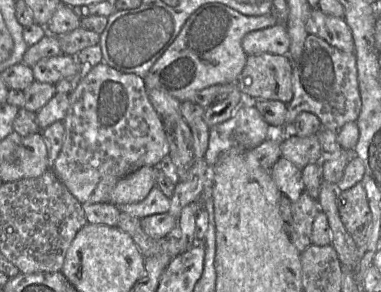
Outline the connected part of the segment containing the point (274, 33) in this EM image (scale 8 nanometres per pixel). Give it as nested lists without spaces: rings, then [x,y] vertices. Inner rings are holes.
[[[275,24],[247,33],[242,39],[241,46],[248,56],[262,53],[288,55],[290,40],[285,26]]]

